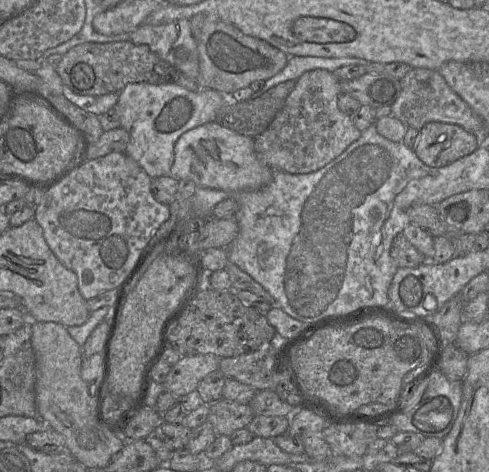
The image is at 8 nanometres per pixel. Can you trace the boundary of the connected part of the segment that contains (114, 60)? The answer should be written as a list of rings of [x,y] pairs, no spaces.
[[[131,40],[117,42],[85,42],[68,50],[57,66],[63,84],[78,95],[100,96],[119,93],[127,84],[148,82],[152,84],[173,83],[190,91],[202,88],[196,79],[192,79],[162,59],[148,45],[134,43]]]

